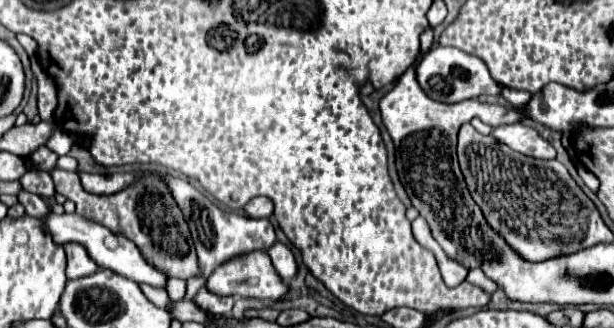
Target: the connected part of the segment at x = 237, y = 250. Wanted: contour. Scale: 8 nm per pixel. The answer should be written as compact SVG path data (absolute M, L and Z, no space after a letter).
M160 173L160 179L170 189L174 201L178 203L178 207L180 207L180 211L182 211L188 227L190 227L190 233L192 233L192 239L194 239L194 245L198 251L200 267L202 267L202 279L190 279L188 281L186 295L184 295L184 297L188 297L188 301L196 295L196 291L202 287L202 283L210 277L214 267L222 265L226 259L232 259L234 255L250 253L256 249L268 251L274 245L276 233L274 233L274 227L268 219L246 219L242 215L236 215L234 211L222 211L204 193L200 193L196 187L192 187L186 179L178 179L178 177L172 177L168 173Z

